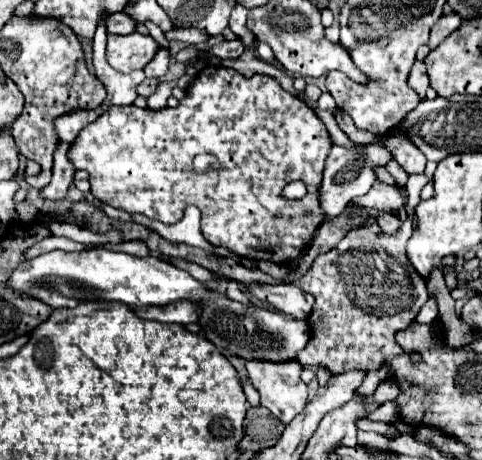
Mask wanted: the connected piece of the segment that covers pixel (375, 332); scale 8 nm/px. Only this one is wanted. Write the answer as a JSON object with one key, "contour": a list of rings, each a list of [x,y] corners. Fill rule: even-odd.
{"contour":[[[410,218],[396,230],[396,234],[382,234],[380,228],[376,232],[378,224],[370,224],[366,228],[358,228],[346,234],[346,238],[330,252],[320,254],[312,268],[294,284],[300,286],[304,292],[312,294],[316,298],[312,314],[308,318],[308,326],[312,328],[310,336],[310,350],[302,350],[298,354],[298,360],[302,366],[320,366],[330,370],[332,374],[344,374],[350,370],[378,370],[382,362],[390,356],[402,354],[402,348],[396,342],[396,332],[404,330],[414,322],[416,314],[428,300],[426,282],[416,270],[410,266],[406,258],[404,244],[412,234],[412,224],[408,224]]]}

